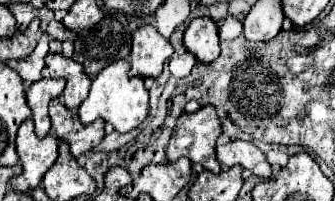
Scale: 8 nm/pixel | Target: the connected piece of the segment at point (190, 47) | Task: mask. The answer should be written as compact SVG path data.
M207 17L193 19L185 29L183 43L187 51L195 53L197 61L211 63L219 55L219 35L217 35L215 21Z

